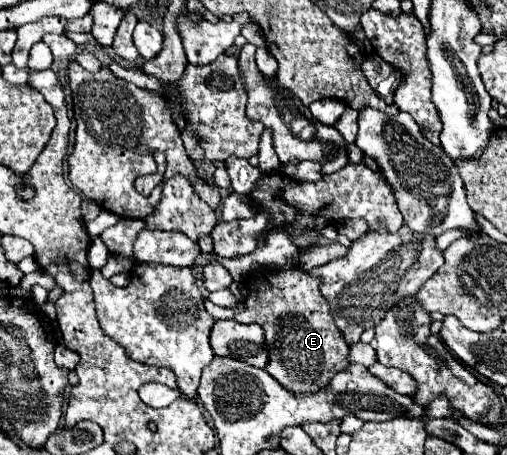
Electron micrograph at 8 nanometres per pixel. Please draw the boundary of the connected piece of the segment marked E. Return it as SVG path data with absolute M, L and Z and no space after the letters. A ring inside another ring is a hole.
M258 268L246 276L244 286L250 290L246 310L234 320L242 324L260 324L266 332L266 346L270 362L264 368L284 388L292 392L316 392L324 388L336 372L348 368L348 344L330 316L328 302L320 294L318 278L304 274L304 270L270 272Z

